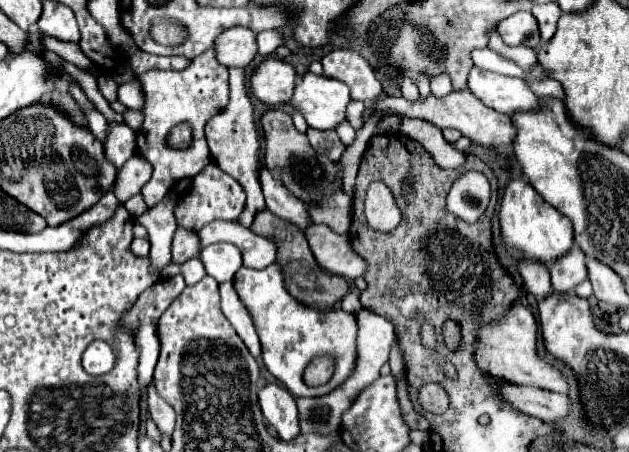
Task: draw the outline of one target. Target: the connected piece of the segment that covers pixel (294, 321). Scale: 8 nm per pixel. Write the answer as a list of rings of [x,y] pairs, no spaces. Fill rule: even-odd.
[[[273,262],[271,266],[263,270],[253,270],[253,268],[239,268],[233,286],[243,300],[243,304],[249,308],[257,334],[261,338],[263,346],[263,362],[267,370],[285,384],[285,388],[293,396],[325,396],[339,388],[355,370],[357,362],[357,322],[355,314],[347,314],[343,310],[329,310],[329,312],[319,312],[313,310],[301,302],[297,302],[285,288],[283,282],[283,268],[279,262]],[[321,354],[331,354],[337,358],[337,370],[333,378],[317,388],[309,388],[303,382],[303,370],[307,364]]]

